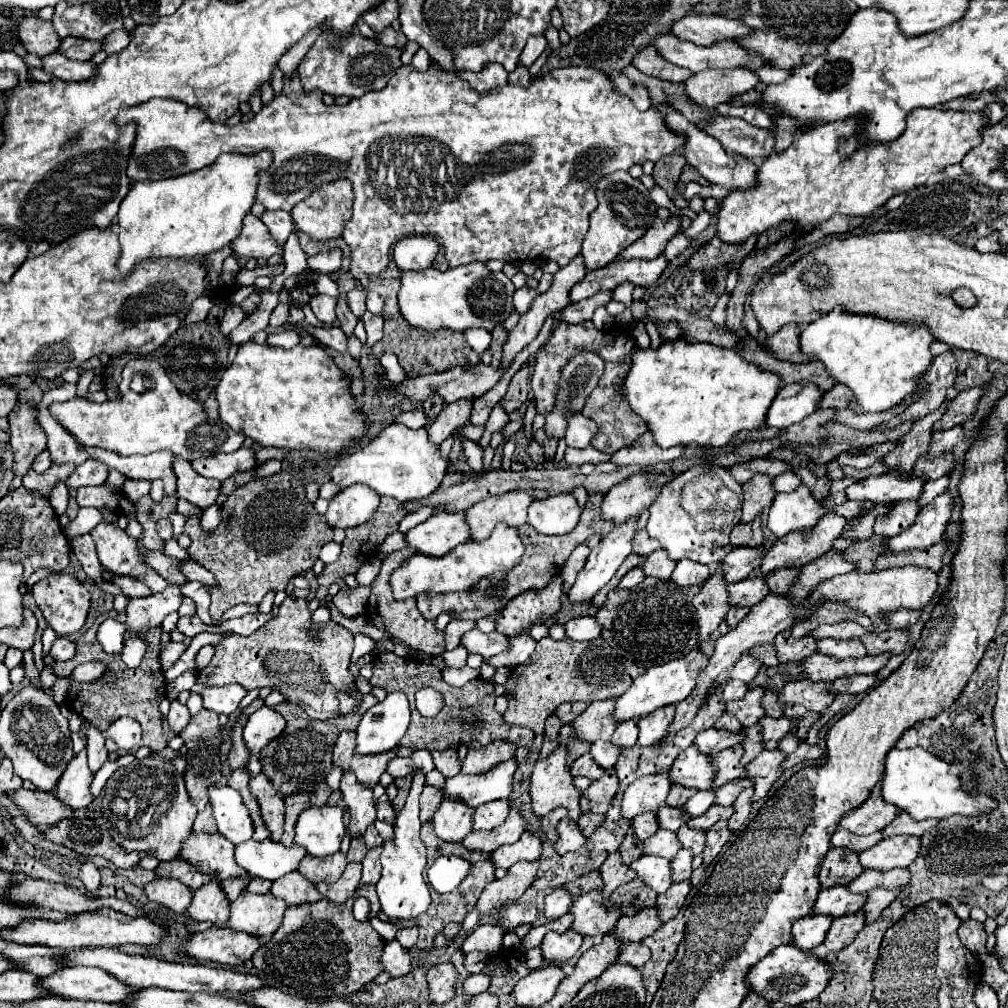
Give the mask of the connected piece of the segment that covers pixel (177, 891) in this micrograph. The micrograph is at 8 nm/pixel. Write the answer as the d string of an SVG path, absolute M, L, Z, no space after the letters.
M154 879L144 887L144 891L150 901L164 905L178 915L186 911L192 899L192 891L188 891L188 887L176 879Z

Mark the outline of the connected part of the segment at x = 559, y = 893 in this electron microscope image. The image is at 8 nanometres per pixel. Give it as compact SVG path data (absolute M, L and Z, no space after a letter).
M562 887L560 889L554 889L552 893L548 893L546 897L544 897L544 917L548 919L548 921L554 921L554 919L558 919L560 915L564 915L568 909L570 909L570 905L572 905L572 897L568 895L568 891L564 891Z

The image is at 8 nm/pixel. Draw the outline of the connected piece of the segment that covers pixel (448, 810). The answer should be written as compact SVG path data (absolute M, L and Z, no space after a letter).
M444 799L432 819L436 837L446 843L462 843L464 835L472 831L472 813L474 809L462 801Z

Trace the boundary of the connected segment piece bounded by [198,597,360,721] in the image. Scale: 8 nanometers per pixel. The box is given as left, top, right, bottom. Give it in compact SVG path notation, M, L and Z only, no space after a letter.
M286 597L278 615L256 633L248 637L232 633L216 643L216 653L208 667L198 673L198 683L238 683L248 691L260 687L278 689L286 701L300 705L310 719L320 721L356 711L360 707L360 697L352 691L356 683L348 671L354 635L336 623L328 623L324 629L318 629L318 639L312 639L308 629L312 629L312 625L308 623L306 599Z

